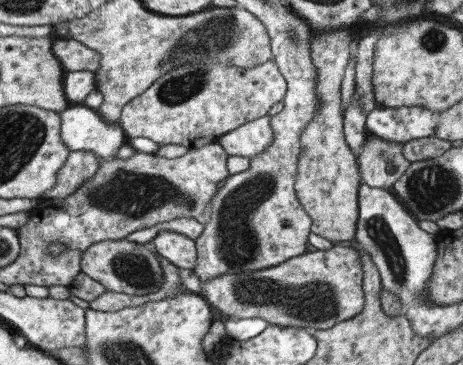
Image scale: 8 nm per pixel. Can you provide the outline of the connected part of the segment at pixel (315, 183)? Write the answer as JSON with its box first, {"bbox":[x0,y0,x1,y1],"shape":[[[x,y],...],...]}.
{"bbox":[294,29,360,243],"shape":[[[348,29],[315,34],[310,40],[312,66],[316,69],[318,109],[308,126],[300,133],[300,154],[296,163],[294,192],[311,218],[310,233],[333,243],[353,242],[358,218],[358,183],[360,173],[357,157],[348,148],[342,132],[339,82],[349,61],[351,32]]]}

